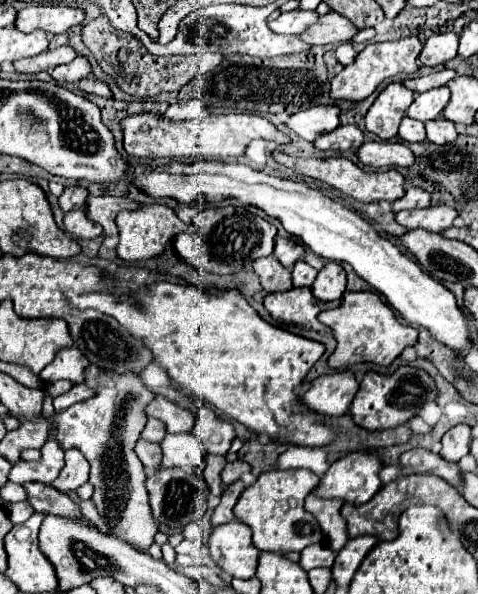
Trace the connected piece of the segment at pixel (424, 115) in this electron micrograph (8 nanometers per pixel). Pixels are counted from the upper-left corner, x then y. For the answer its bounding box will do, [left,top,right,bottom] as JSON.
[406,86,450,122]

